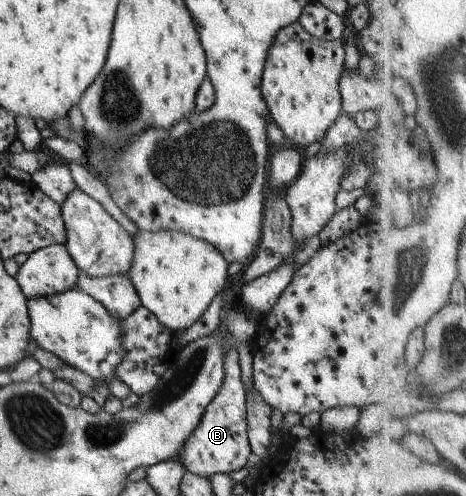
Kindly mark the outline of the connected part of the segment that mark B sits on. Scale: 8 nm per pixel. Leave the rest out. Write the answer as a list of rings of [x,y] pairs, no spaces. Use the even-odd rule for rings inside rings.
[[[227,346],[223,360],[225,360],[225,378],[221,382],[221,388],[203,410],[197,426],[185,438],[179,458],[176,459],[184,470],[205,479],[213,474],[228,475],[229,472],[238,471],[253,460],[247,440],[245,392],[240,379],[236,348]]]

